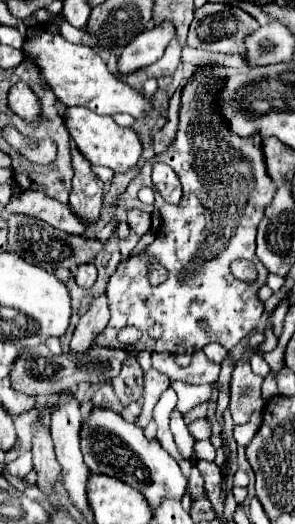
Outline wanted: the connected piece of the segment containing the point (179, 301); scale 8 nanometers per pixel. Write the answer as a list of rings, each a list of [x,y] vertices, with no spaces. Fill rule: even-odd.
[[[198,66],[194,70],[194,74],[188,76],[186,86],[182,88],[182,106],[178,112],[180,124],[178,124],[178,132],[176,132],[174,142],[170,144],[170,148],[166,152],[148,160],[142,166],[140,174],[128,184],[126,192],[116,200],[116,206],[124,208],[124,210],[130,210],[130,208],[158,210],[162,214],[162,220],[164,220],[162,238],[154,240],[150,244],[148,252],[154,254],[160,260],[160,264],[166,266],[168,280],[160,286],[150,286],[146,280],[144,258],[128,260],[128,266],[124,266],[126,260],[122,260],[120,266],[116,268],[116,272],[108,280],[108,288],[106,288],[108,294],[106,296],[108,296],[108,306],[110,306],[110,322],[104,328],[104,332],[96,338],[98,346],[120,348],[120,344],[116,340],[118,330],[126,324],[134,324],[142,330],[142,338],[136,344],[138,350],[168,352],[172,356],[178,356],[178,354],[194,354],[210,342],[218,342],[218,344],[232,350],[244,336],[250,334],[250,330],[260,320],[262,302],[256,298],[256,292],[266,282],[268,270],[258,262],[258,258],[254,254],[254,250],[256,250],[256,228],[258,228],[260,218],[264,216],[266,204],[272,200],[272,196],[276,192],[276,182],[268,174],[260,136],[248,136],[248,140],[244,140],[242,136],[236,136],[228,128],[228,122],[224,120],[224,116],[220,116],[218,102],[220,102],[220,88],[224,88],[224,78],[226,76],[214,72],[214,66]],[[156,162],[166,162],[176,172],[176,176],[180,178],[182,190],[184,190],[184,198],[182,198],[180,206],[168,206],[168,202],[164,202],[164,198],[158,198],[158,192],[156,192],[156,200],[152,206],[144,206],[138,200],[138,190],[142,186],[154,188],[150,172],[152,172],[152,166]],[[236,258],[246,258],[258,266],[258,278],[254,282],[240,282],[230,274],[228,266]],[[156,324],[162,326],[164,332],[160,338],[154,340],[154,338],[150,338],[148,328],[156,326]]]

